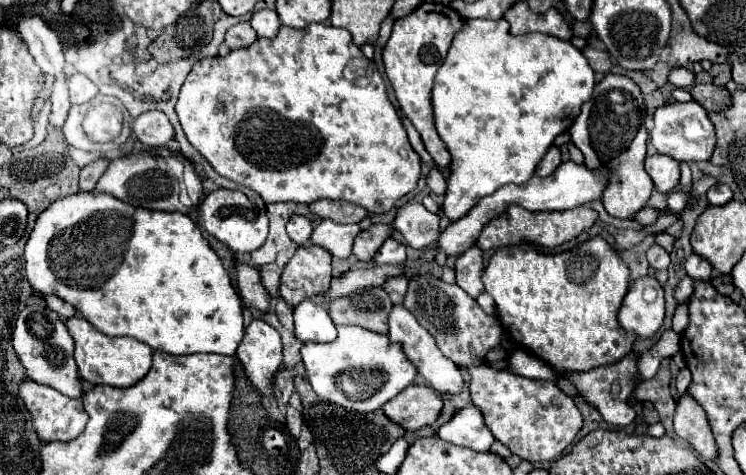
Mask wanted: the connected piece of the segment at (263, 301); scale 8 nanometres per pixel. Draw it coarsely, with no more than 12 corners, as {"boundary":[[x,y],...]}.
{"boundary":[[238,263],[242,301],[268,313],[270,295],[258,269]]}

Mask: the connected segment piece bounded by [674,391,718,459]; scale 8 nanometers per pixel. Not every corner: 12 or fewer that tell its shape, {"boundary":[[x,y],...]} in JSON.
{"boundary":[[688,391],[676,401],[674,431],[702,457],[718,447],[706,411]]}

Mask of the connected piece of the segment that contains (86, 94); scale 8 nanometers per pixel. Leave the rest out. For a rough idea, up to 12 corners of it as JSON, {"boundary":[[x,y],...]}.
{"boundary":[[80,73],[68,79],[72,103],[90,101],[98,87]]}

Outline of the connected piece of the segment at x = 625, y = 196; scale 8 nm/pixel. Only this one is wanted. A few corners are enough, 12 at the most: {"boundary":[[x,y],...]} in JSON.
{"boundary":[[608,73],[570,127],[604,209],[640,211],[654,184],[640,87]]}

